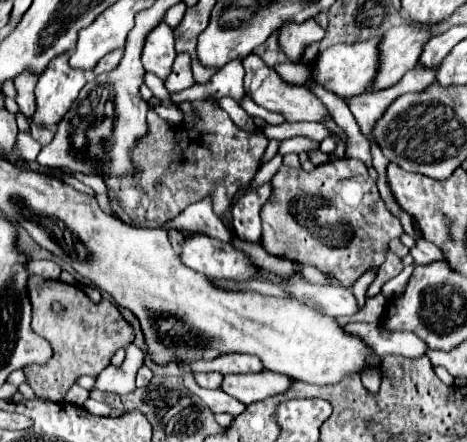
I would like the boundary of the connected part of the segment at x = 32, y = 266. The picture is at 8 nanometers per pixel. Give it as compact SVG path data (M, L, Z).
M30 261L28 263L28 271L32 275L40 275L44 279L58 279L62 269L54 261Z

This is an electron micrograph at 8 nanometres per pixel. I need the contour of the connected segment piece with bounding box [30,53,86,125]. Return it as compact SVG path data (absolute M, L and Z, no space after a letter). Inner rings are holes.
M68 53L54 57L38 77L36 113L30 119L32 123L56 125L86 85L84 71L70 67L68 57Z

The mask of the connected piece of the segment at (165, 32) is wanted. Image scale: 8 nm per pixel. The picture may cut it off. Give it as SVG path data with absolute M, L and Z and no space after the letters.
M160 23L146 35L142 49L142 65L146 71L158 75L160 79L166 79L172 71L174 59L176 59L176 51L174 51L172 27Z

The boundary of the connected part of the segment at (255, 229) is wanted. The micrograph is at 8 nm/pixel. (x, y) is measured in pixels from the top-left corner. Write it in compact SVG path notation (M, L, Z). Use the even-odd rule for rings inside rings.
M264 183L248 193L244 193L232 207L234 215L234 227L236 235L249 242L257 242L262 235L262 222L260 209L268 201L268 195L272 193L272 185Z

